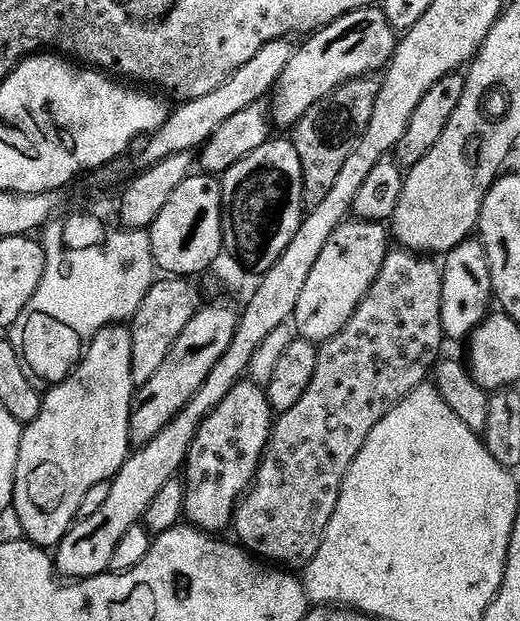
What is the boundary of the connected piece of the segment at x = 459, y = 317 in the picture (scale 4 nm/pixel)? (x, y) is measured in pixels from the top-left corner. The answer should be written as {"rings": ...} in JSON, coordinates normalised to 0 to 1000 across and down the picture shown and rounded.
{"rings":[[[896,386],[854,411],[852,483],[848,485],[848,520],[858,546],[900,546],[929,514],[938,512],[950,491],[952,475],[944,457],[944,432],[937,419],[933,395],[921,386]]]}

